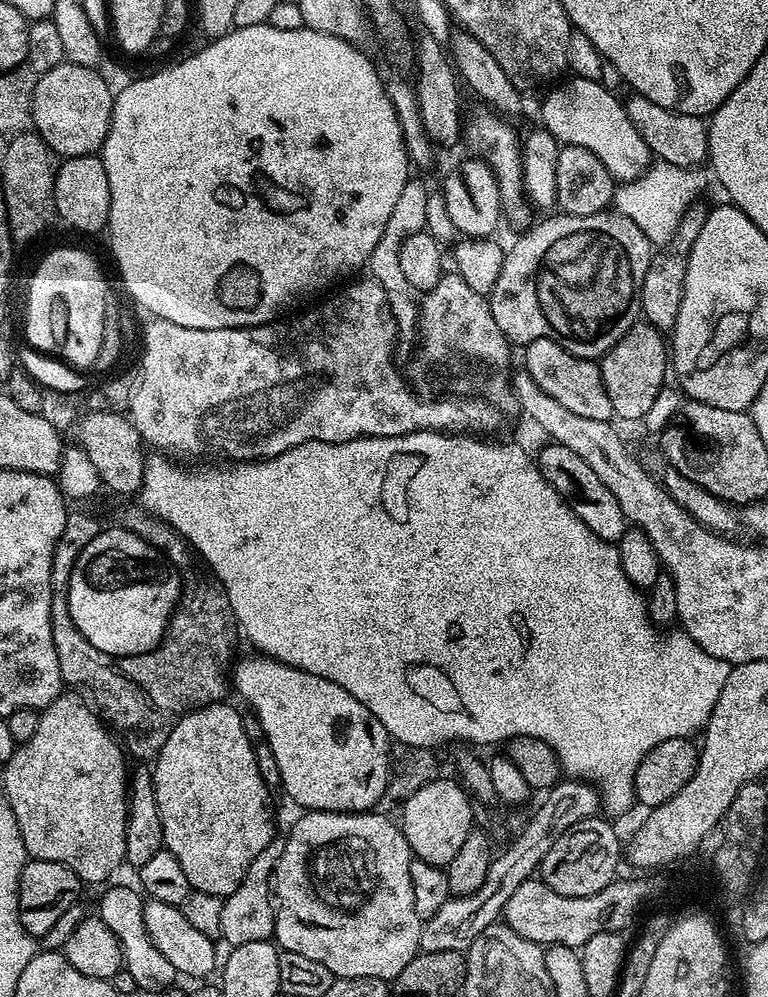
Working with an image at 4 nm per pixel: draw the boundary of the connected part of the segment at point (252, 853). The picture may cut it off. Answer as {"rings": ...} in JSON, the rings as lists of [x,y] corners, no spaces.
{"rings":[[[221,702],[218,704],[207,704],[205,708],[199,708],[189,716],[183,716],[174,726],[174,730],[170,730],[170,738],[166,738],[160,753],[154,757],[155,764],[156,769],[150,773],[150,779],[154,786],[154,794],[158,798],[158,814],[162,818],[164,848],[170,854],[174,854],[174,858],[178,858],[178,862],[182,865],[182,871],[186,873],[186,878],[195,891],[202,894],[214,894],[221,898],[234,894],[234,890],[238,890],[238,882],[242,882],[242,878],[246,878],[246,870],[250,870],[250,862],[254,862],[254,858],[258,858],[258,854],[262,854],[262,850],[266,850],[266,846],[278,832],[275,822],[272,821],[273,793],[258,772],[258,765],[255,761],[254,741],[246,734],[243,715],[239,711],[236,713],[228,705],[228,702]]]}

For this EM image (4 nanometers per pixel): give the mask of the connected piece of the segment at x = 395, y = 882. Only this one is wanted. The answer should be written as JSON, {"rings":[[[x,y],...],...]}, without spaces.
{"rings":[[[369,810],[367,812],[309,812],[305,811],[292,824],[292,829],[286,832],[284,836],[284,849],[282,850],[282,858],[278,858],[278,866],[274,873],[274,907],[276,910],[276,931],[274,940],[277,945],[285,952],[293,952],[294,954],[303,954],[305,958],[310,958],[314,962],[322,962],[322,966],[326,966],[326,970],[330,970],[333,977],[339,978],[358,978],[359,976],[369,976],[370,978],[382,978],[391,981],[396,977],[405,966],[413,960],[421,951],[420,949],[420,930],[422,922],[418,918],[418,914],[414,910],[414,889],[410,886],[410,862],[414,859],[410,846],[406,842],[404,833],[399,823],[391,824],[384,816],[379,816],[379,811]]]}

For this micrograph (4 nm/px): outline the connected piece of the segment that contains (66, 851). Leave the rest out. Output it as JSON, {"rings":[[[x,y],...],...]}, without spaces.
{"rings":[[[61,694],[43,708],[38,730],[34,730],[25,744],[17,744],[12,757],[2,765],[2,790],[10,802],[10,810],[14,810],[24,849],[31,859],[62,862],[62,866],[74,870],[85,885],[103,885],[103,880],[119,864],[125,863],[130,779],[124,770],[125,749],[116,745],[117,737],[105,727],[101,717],[76,696],[79,695]]]}

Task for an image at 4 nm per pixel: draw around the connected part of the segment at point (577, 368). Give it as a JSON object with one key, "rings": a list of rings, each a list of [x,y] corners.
{"rings":[[[538,338],[530,342],[523,352],[523,367],[532,375],[534,382],[538,382],[538,386],[546,390],[550,398],[566,406],[570,414],[582,414],[582,418],[598,418],[606,421],[613,419],[610,394],[606,394],[606,386],[602,382],[600,365],[597,361],[570,354],[570,350],[558,346],[558,342],[550,338]]]}

